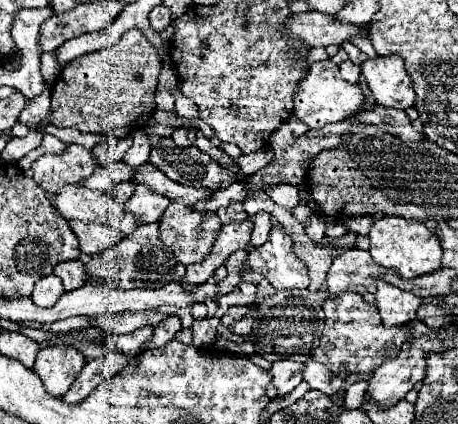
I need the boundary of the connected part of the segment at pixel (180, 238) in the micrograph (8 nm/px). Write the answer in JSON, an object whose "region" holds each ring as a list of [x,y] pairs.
{"region":[[[178,200],[171,201],[167,209],[163,211],[163,217],[159,221],[159,237],[165,247],[169,247],[175,255],[175,259],[183,265],[199,263],[209,257],[213,243],[217,241],[217,233],[223,227],[221,219],[215,211],[195,211]]]}

